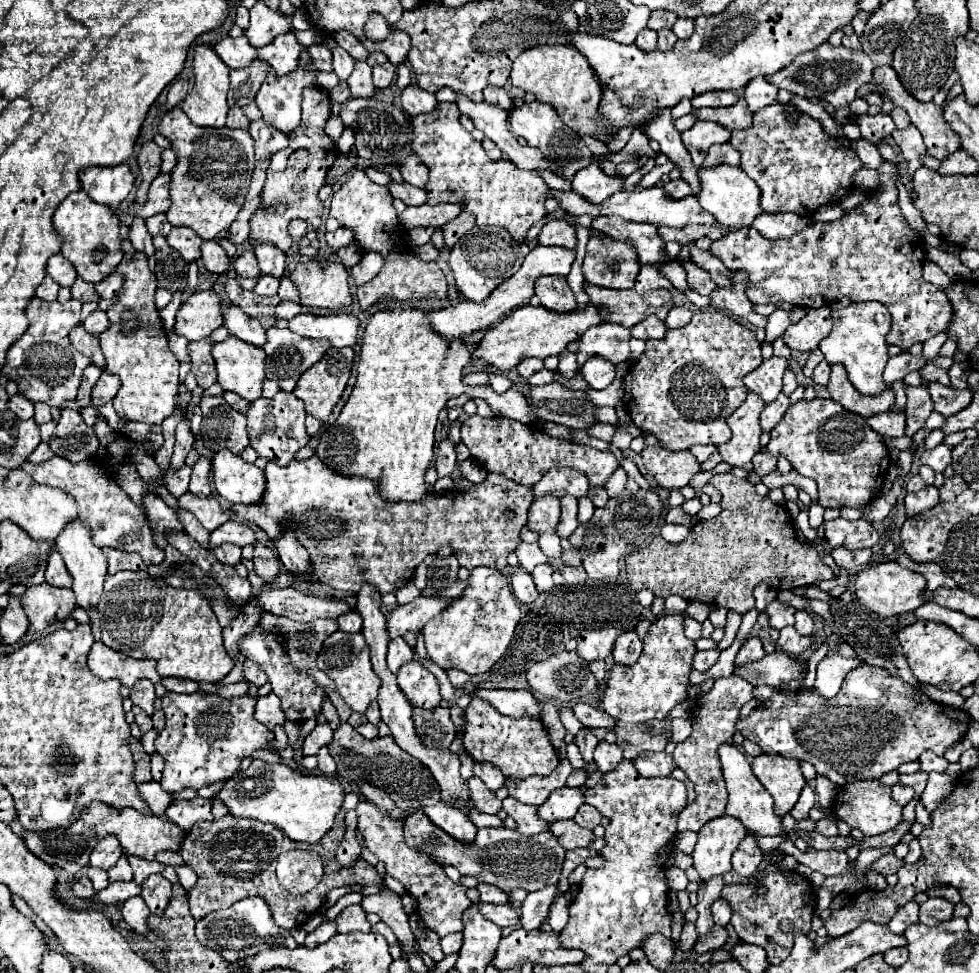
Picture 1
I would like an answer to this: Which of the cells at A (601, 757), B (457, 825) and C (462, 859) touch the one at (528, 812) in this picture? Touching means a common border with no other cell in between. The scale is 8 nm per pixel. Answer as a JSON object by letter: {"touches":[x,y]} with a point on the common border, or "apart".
{"A":"apart","B":"apart","C":{"touches":[532,834]}}

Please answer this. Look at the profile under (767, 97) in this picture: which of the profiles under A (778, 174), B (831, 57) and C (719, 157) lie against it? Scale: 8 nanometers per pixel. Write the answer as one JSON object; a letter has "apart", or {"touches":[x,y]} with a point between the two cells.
{"A":{"touches":[766,106]},"B":{"touches":[772,83]},"C":"apart"}

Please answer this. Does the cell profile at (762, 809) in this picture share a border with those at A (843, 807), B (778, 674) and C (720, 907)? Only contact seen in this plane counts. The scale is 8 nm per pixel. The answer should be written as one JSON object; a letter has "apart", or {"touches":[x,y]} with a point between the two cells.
{"A":"apart","B":"apart","C":"apart"}

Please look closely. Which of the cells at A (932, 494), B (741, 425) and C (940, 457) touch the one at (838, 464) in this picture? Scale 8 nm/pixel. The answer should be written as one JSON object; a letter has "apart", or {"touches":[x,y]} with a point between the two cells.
{"A":"apart","B":{"touches":[752,460]},"C":"apart"}

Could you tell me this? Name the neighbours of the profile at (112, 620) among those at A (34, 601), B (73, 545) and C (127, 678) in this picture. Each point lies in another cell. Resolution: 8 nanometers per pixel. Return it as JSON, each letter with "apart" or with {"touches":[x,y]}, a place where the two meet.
{"A":"apart","B":{"touches":[102,592]},"C":{"touches":[133,657]}}

